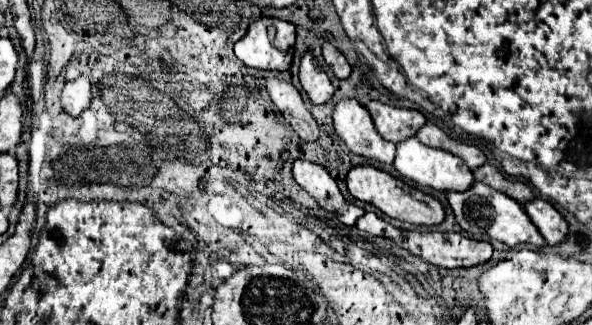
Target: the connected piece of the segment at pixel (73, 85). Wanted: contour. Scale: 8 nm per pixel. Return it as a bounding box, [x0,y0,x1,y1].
[61,75,91,117]

